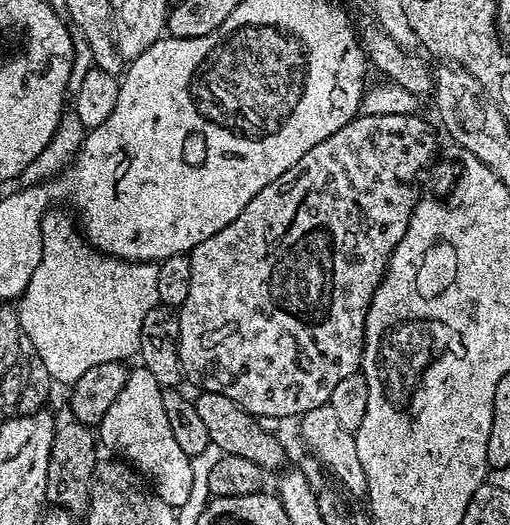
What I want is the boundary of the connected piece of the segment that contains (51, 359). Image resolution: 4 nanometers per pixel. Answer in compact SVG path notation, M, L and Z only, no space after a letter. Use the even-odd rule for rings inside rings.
M47 212L40 223L40 257L31 269L30 279L16 309L20 328L25 341L34 349L33 353L44 362L53 381L73 384L96 364L109 362L125 363L126 358L138 354L140 328L144 328L144 316L159 305L156 292L157 265L153 262L126 262L122 258L112 258L95 250L86 241L75 219L69 213Z

